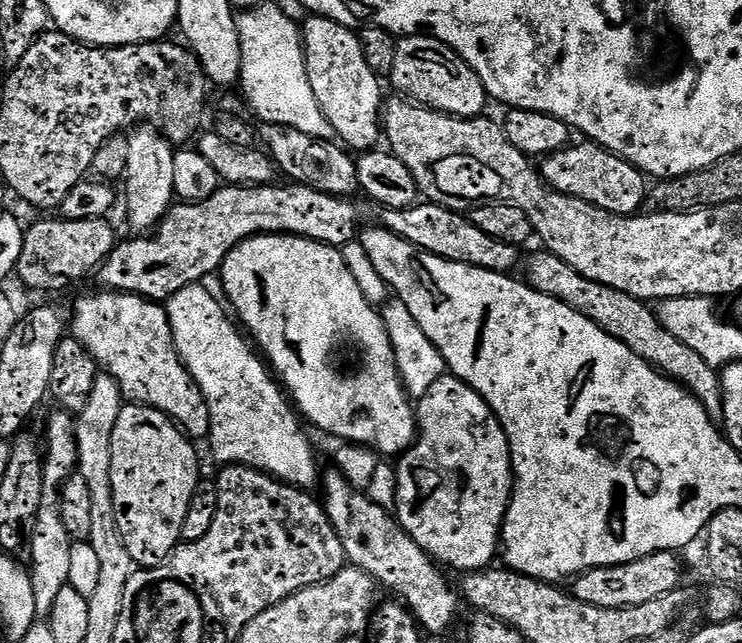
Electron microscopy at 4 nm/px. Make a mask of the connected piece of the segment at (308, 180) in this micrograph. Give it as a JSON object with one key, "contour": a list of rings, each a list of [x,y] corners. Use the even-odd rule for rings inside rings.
{"contour":[[[284,124],[267,125],[262,138],[266,151],[282,169],[289,181],[305,184],[332,196],[347,197],[356,181],[356,160],[339,143],[328,138],[317,138]]]}

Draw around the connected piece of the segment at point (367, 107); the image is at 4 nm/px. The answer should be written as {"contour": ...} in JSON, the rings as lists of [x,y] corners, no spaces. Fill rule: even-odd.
{"contour":[[[312,14],[307,18],[302,24],[306,74],[322,114],[330,122],[335,139],[353,153],[375,149],[382,140],[381,77],[370,70],[362,54],[359,35],[353,29],[325,16]]]}

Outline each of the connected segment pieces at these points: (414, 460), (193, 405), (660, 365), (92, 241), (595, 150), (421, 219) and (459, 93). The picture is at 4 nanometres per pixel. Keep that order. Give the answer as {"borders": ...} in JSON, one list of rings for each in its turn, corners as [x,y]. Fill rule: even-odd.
{"borders":[[[[445,374],[434,383],[423,389],[420,404],[415,405],[416,426],[418,429],[418,439],[399,457],[400,464],[395,465],[397,474],[397,494],[396,508],[394,515],[400,521],[401,527],[409,538],[420,547],[427,556],[432,557],[433,561],[439,562],[441,565],[449,564],[452,568],[457,568],[460,574],[467,574],[481,568],[489,567],[493,563],[492,555],[497,555],[498,545],[502,540],[502,529],[504,526],[504,516],[508,513],[508,501],[512,498],[512,456],[508,453],[508,439],[502,430],[502,426],[496,421],[496,415],[489,408],[487,402],[478,395],[474,389],[464,383],[457,376]]],[[[99,290],[89,296],[80,296],[76,300],[76,309],[70,316],[70,335],[95,358],[97,365],[107,375],[112,376],[118,382],[120,391],[133,404],[145,404],[148,408],[157,408],[159,412],[175,420],[179,427],[187,430],[193,438],[209,435],[208,410],[204,407],[204,398],[200,387],[192,379],[187,368],[180,360],[176,349],[176,343],[170,330],[168,321],[168,309],[163,303],[149,300],[147,296],[137,296],[131,292],[118,292],[115,290]]],[[[539,251],[529,258],[528,276],[526,275],[526,283],[534,291],[546,294],[550,298],[558,298],[566,306],[570,306],[581,312],[586,318],[590,318],[599,328],[606,330],[606,334],[610,334],[626,346],[630,346],[630,350],[634,350],[634,354],[641,356],[653,368],[663,372],[677,384],[684,385],[696,399],[702,402],[702,406],[708,411],[709,416],[716,418],[723,413],[724,403],[717,369],[708,364],[706,358],[702,358],[702,354],[690,350],[690,346],[678,342],[678,338],[674,338],[674,334],[670,334],[670,330],[663,328],[659,315],[653,309],[651,312],[648,309],[651,307],[645,301],[634,298],[622,290],[602,286],[602,282],[594,282],[590,278],[578,274],[578,270],[574,270],[566,262],[562,262],[562,258],[558,258],[552,252]]],[[[104,218],[86,220],[40,220],[27,225],[22,242],[22,254],[16,263],[15,275],[28,288],[48,292],[60,288],[67,280],[80,280],[97,271],[118,243],[116,232]]],[[[591,142],[580,143],[584,144],[578,145],[576,152],[561,150],[553,152],[551,156],[543,157],[541,164],[544,165],[539,165],[538,171],[544,177],[544,183],[556,192],[585,200],[616,216],[637,215],[643,209],[640,207],[645,207],[646,204],[645,177],[636,174],[631,180],[630,177],[624,176],[619,159],[602,154],[601,149]]],[[[420,202],[424,204],[412,204],[396,208],[383,209],[383,227],[388,231],[398,234],[406,242],[410,242],[423,252],[429,252],[435,256],[441,256],[447,260],[453,260],[459,264],[469,264],[475,268],[485,268],[491,272],[511,273],[512,267],[519,262],[520,256],[517,245],[507,244],[504,240],[490,238],[490,234],[482,234],[478,226],[474,226],[467,215],[459,216],[451,212],[451,207],[440,202]]],[[[427,34],[414,36],[401,36],[396,40],[394,50],[394,66],[390,73],[392,84],[397,88],[401,97],[407,98],[415,103],[424,105],[425,108],[433,108],[435,112],[445,112],[447,116],[462,116],[465,118],[476,118],[481,115],[484,103],[489,103],[490,97],[484,91],[478,74],[467,62],[453,50],[447,48],[441,40],[436,40]]]]}

